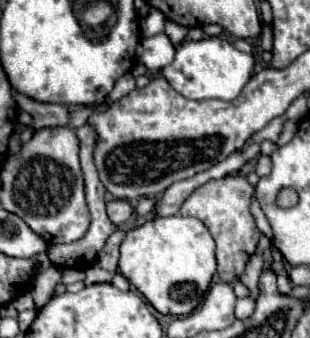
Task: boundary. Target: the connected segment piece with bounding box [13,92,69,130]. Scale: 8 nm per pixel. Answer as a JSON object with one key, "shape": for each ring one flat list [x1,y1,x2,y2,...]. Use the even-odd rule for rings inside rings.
{"shape":[[13,92,13,98,17,106,33,116,33,126,35,130,45,128,45,126,65,126,67,124,67,108,63,104,47,104,47,102,37,102,25,94]]}

